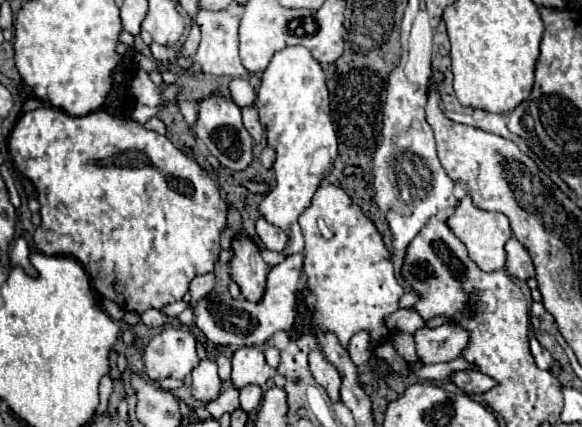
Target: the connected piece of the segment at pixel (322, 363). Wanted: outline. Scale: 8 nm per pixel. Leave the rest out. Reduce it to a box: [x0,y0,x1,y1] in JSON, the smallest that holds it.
[310,350,342,402]

